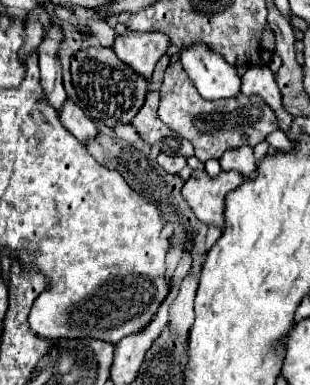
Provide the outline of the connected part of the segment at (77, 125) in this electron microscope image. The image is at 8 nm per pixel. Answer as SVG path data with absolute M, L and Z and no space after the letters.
M67 99L65 101L65 107L61 107L59 119L61 119L61 125L71 135L75 135L81 143L85 143L89 137L95 137L97 135L95 123L85 115L83 107L77 107L77 103L73 103L71 99Z

